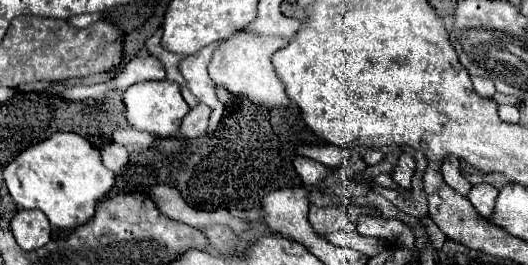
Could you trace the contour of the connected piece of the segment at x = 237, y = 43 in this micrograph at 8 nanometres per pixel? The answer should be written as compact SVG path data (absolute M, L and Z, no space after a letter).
M241 28L237 30L237 34L223 40L221 46L213 52L213 58L209 64L209 76L215 84L225 86L233 94L245 94L253 102L261 102L269 106L287 106L289 100L285 94L285 86L279 80L275 66L271 62L271 56L277 50L281 50L287 42L289 40L281 36L263 36L263 34L253 34Z

